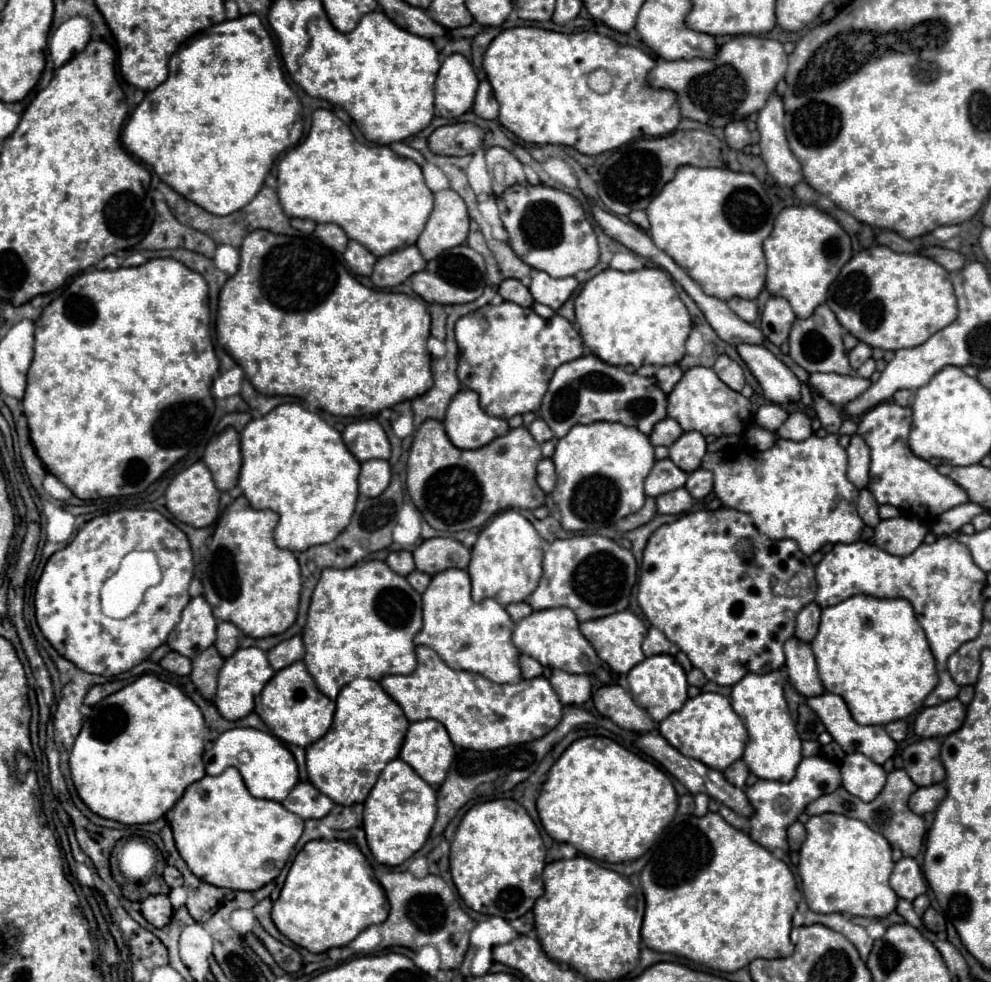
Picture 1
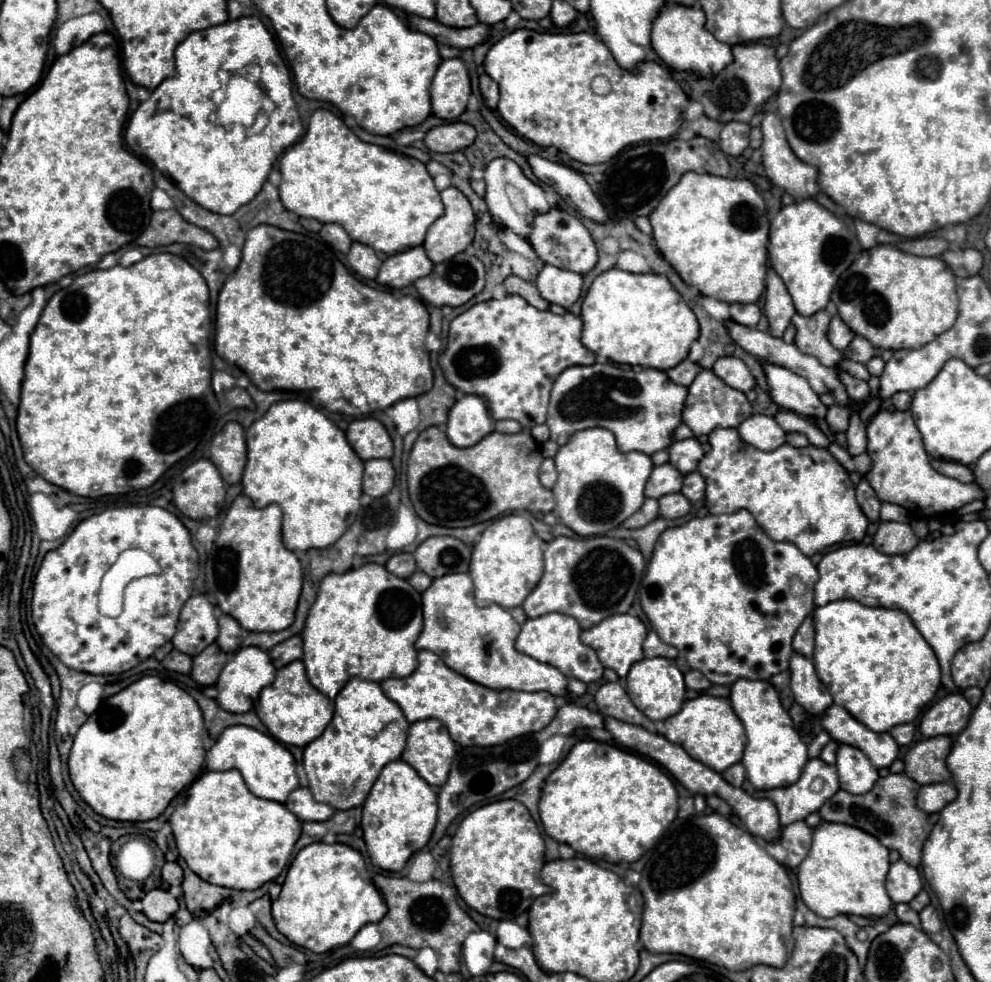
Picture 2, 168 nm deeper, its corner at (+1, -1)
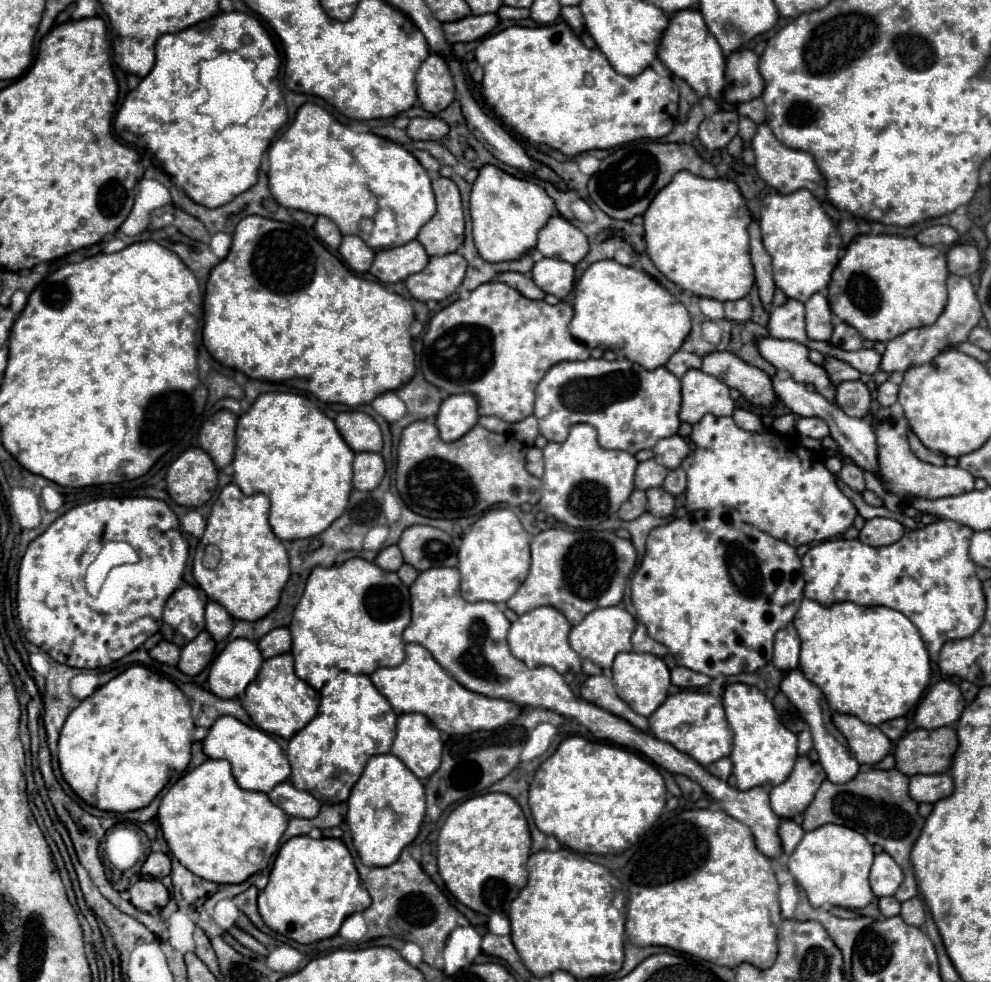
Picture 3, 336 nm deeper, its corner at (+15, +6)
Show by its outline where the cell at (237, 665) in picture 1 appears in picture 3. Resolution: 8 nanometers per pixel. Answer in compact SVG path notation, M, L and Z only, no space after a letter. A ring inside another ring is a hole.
M237 638L229 642L209 668L209 688L219 698L241 698L247 684L255 680L263 656L255 642Z

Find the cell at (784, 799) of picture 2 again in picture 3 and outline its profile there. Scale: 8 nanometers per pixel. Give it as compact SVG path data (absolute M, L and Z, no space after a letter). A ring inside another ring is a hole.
M807 756L797 758L791 776L771 790L773 812L787 820L797 814L803 814L823 780L825 772L821 764L811 762Z

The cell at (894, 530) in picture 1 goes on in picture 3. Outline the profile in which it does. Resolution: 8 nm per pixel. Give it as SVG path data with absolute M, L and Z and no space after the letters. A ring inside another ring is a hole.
M873 518L865 522L863 530L859 532L859 540L869 546L889 546L901 540L903 534L905 528L901 526L901 522L893 518Z

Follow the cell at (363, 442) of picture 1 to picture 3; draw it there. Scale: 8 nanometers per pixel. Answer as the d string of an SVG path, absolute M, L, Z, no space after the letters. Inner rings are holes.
M347 410L335 418L335 424L353 452L381 452L381 428L369 414Z

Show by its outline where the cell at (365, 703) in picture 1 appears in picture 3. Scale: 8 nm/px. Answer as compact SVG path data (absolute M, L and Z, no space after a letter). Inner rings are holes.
M339 672L321 688L317 716L289 740L287 758L293 786L317 796L323 804L345 802L367 760L391 750L395 720L397 714L393 712L389 700L377 692L369 676Z

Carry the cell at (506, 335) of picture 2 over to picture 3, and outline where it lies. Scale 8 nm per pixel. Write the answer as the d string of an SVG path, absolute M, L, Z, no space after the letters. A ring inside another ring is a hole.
M497 280L481 284L481 288L475 288L469 294L469 298L459 298L457 302L449 304L441 312L437 312L437 316L431 318L429 328L423 336L425 346L423 350L425 358L421 358L423 376L427 382L449 394L467 392L475 396L481 416L491 414L513 424L533 414L535 386L553 364L589 358L591 350L579 340L575 340L567 330L571 318L573 318L571 302L559 302L551 306L545 300L529 300L515 288Z

